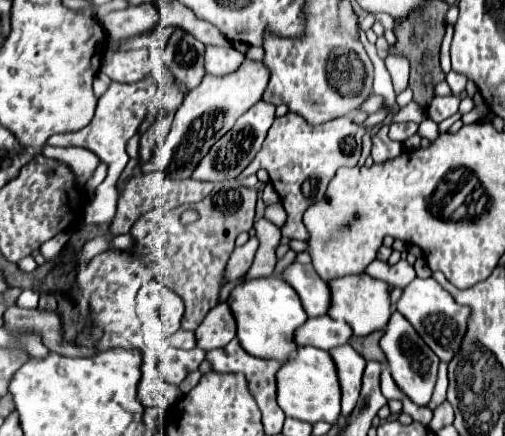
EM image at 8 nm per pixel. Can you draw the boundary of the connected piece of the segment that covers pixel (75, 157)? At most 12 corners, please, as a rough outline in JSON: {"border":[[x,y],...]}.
{"border":[[45,147],[43,155],[65,161],[83,187],[99,159],[79,147]]}

